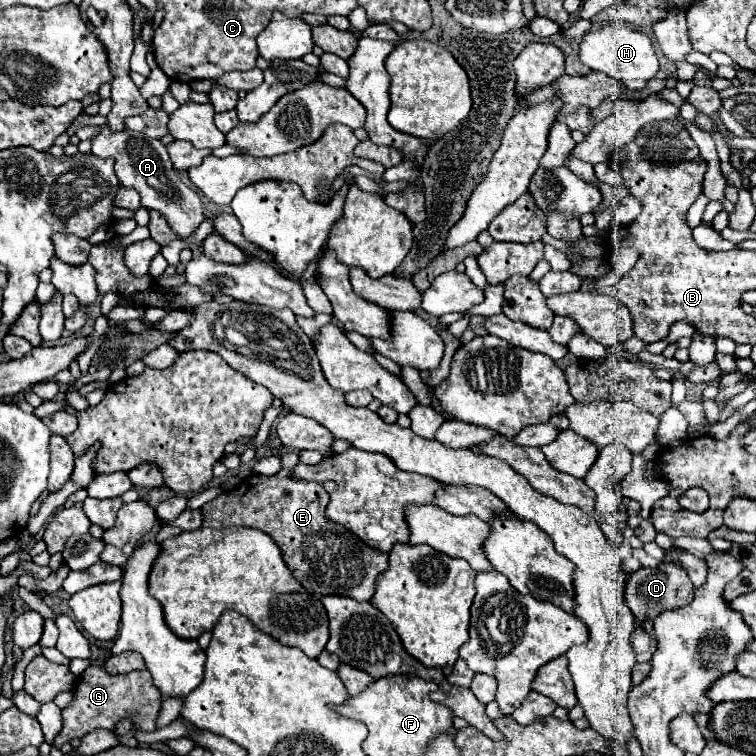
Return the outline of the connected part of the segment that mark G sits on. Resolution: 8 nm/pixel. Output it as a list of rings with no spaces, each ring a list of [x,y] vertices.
[[[88,666],[74,686],[72,702],[62,710],[64,728],[54,738],[54,748],[60,750],[62,744],[72,742],[74,738],[84,738],[88,732],[98,730],[98,728],[114,730],[124,718],[128,718],[134,728],[152,732],[156,728],[154,724],[160,712],[160,702],[162,702],[162,694],[152,684],[150,672],[136,670],[136,672],[112,676],[100,666]]]

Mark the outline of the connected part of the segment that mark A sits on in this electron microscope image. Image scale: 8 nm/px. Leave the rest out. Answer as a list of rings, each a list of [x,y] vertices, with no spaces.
[[[108,124],[100,126],[100,132],[90,138],[92,142],[92,154],[100,158],[114,158],[116,160],[116,176],[122,186],[136,188],[142,196],[142,206],[150,210],[158,210],[166,216],[168,224],[174,232],[178,232],[180,238],[190,236],[198,224],[204,220],[204,208],[200,202],[200,196],[190,190],[178,176],[178,172],[172,168],[172,162],[168,158],[166,146],[160,140],[142,136],[142,132],[112,132]]]

